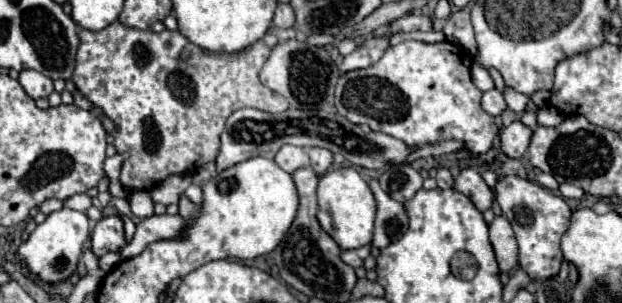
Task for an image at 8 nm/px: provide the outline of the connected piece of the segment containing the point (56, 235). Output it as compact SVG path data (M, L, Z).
M63 206L57 212L51 212L43 224L39 224L27 242L21 244L19 254L25 258L31 272L35 272L43 282L59 282L75 274L79 254L83 250L83 244L89 238L89 218L85 212L71 210Z

